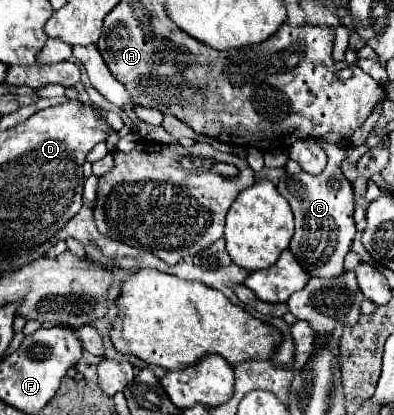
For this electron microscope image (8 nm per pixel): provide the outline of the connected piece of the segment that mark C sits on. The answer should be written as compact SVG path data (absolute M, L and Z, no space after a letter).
M329 146L329 164L319 176L311 176L307 172L285 174L277 184L279 194L287 198L295 214L295 236L291 238L289 248L297 256L301 266L317 278L335 278L343 272L343 258L349 252L357 232L353 222L353 186L345 180L339 168L343 158L345 150Z

